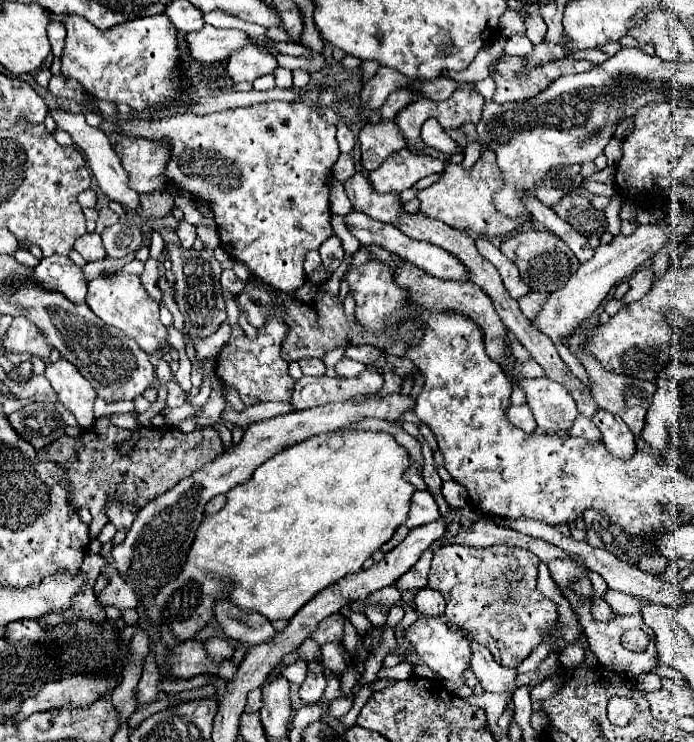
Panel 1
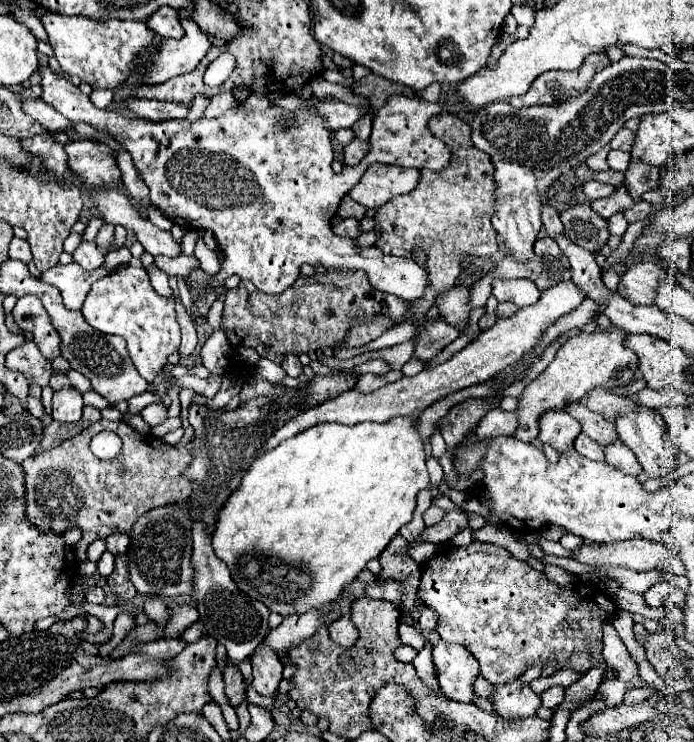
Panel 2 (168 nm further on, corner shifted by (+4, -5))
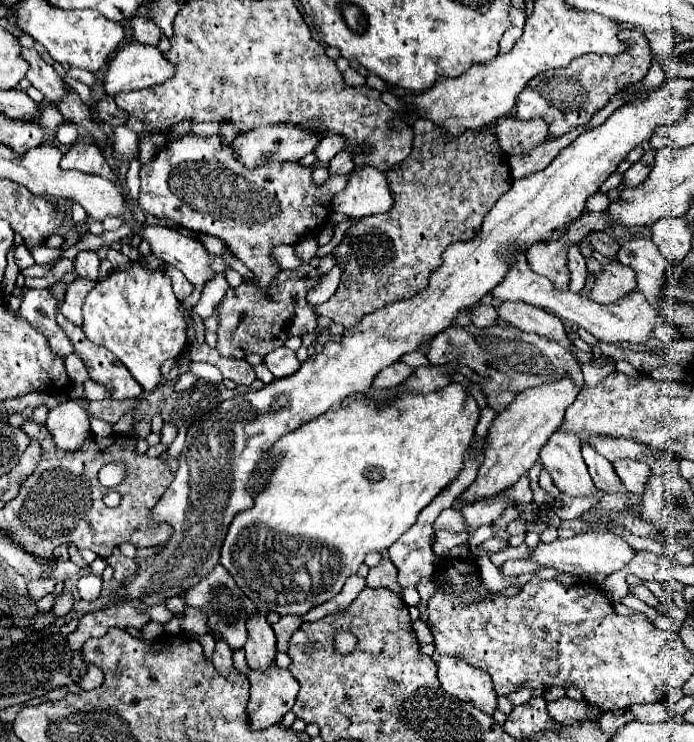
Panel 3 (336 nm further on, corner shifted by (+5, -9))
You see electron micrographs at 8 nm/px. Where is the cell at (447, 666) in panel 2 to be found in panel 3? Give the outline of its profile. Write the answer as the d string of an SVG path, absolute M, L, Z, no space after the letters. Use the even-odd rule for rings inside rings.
M441 655L437 667L439 683L449 695L471 703L487 715L493 715L493 711L497 709L497 695L485 669L473 667L455 655Z

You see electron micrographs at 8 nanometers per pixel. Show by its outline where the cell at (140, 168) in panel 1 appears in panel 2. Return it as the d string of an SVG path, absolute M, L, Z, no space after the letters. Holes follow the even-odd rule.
M78 139L66 145L66 153L68 153L68 167L74 173L82 175L84 179L90 179L90 185L104 189L120 183L116 157L104 143Z

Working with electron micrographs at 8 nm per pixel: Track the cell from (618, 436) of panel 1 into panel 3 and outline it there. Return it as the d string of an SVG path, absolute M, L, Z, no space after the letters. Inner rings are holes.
M619 459L619 461L613 461L613 469L623 481L623 485L627 487L627 491L633 491L639 495L643 493L645 481L649 479L649 465L645 461Z

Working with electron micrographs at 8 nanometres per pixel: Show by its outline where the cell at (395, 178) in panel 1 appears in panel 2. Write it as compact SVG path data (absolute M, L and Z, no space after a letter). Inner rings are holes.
M372 163L364 171L360 183L348 195L366 209L378 209L392 197L410 193L416 187L416 183L418 169Z

